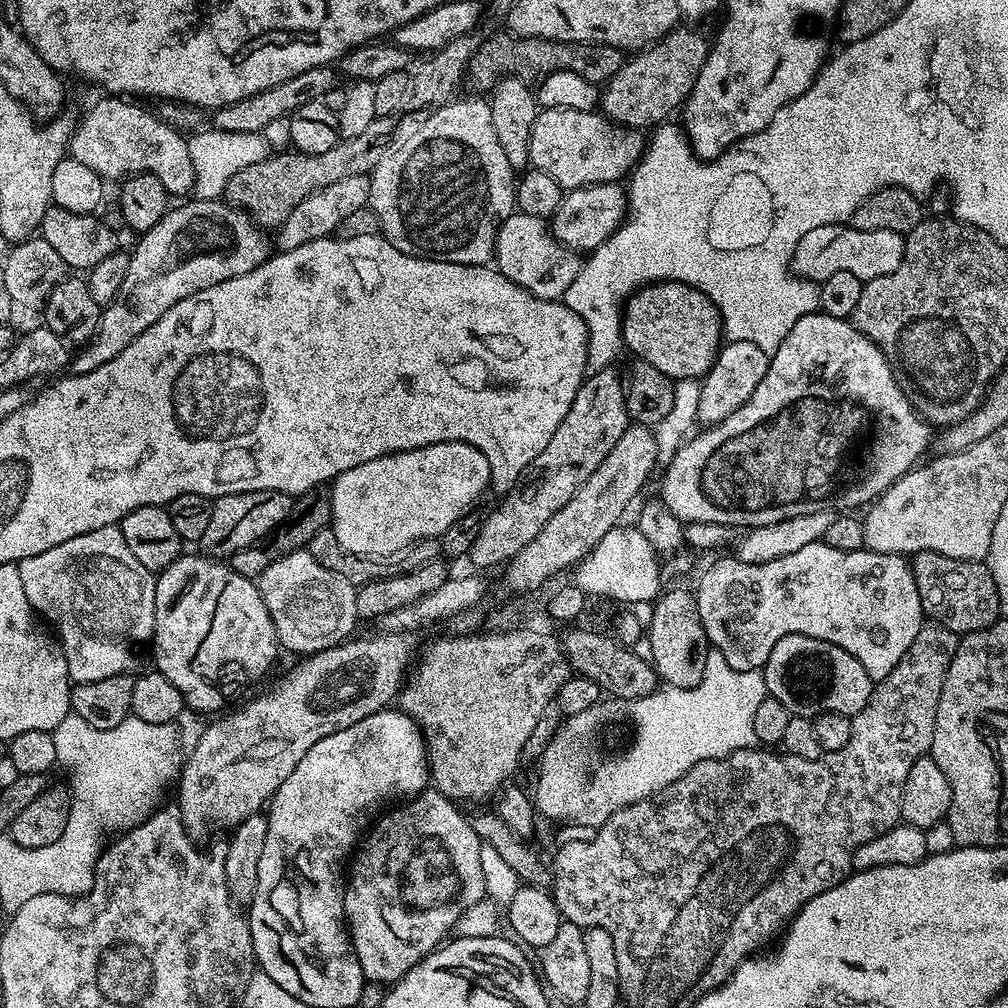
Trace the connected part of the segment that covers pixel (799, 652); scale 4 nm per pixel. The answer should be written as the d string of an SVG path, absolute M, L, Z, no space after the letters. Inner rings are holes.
M790 634L786 638L778 638L774 650L770 650L770 658L764 663L764 685L771 699L782 702L786 710L793 716L806 716L815 718L833 712L843 716L856 716L866 706L866 702L872 697L874 682L870 674L846 650L834 646L830 642L822 642L818 638L810 638L806 634Z

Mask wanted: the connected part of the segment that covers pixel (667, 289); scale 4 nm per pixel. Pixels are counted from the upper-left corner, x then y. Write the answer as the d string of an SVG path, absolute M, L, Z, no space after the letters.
M673 280L653 282L632 293L628 298L628 303L624 306L622 331L623 347L627 351L629 348L634 354L633 357L650 362L654 370L662 370L662 374L669 376L673 382L707 376L722 347L720 312L714 306L712 299L694 286Z

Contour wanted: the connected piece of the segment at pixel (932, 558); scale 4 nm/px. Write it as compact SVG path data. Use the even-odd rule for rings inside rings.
M917 552L911 557L914 582L918 586L918 594L922 598L922 610L929 621L946 626L946 630L957 634L977 632L1001 619L998 586L994 586L994 578L990 574L987 563L974 560L946 558L946 554L937 552Z

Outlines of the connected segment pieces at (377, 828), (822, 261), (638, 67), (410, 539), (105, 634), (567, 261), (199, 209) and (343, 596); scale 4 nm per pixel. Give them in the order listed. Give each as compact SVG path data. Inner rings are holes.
M425 790L419 796L401 804L404 805L401 808L394 809L389 816L382 817L380 821L377 819L371 825L367 835L363 837L362 843L355 849L354 859L351 861L350 871L346 876L346 887L344 890L344 918L348 934L352 938L352 949L356 951L356 957L362 966L362 974L364 975L365 981L381 986L395 984L419 960L425 960L431 952L436 951L441 944L449 939L450 933L462 918L462 914L466 910L473 908L475 904L481 903L486 896L484 879L482 878L482 858L480 857L482 841L478 838L478 834L474 834L469 817L467 815L464 817L459 812L461 809L453 801L447 800L441 792L435 790Z
M843 224L818 226L798 242L792 255L792 271L801 280L819 282L846 270L862 281L873 280L882 274L894 274L904 257L905 237L894 230L858 230Z
M677 26L655 44L637 51L633 55L636 57L625 59L618 74L603 85L598 104L613 125L648 130L665 123L675 108L676 111L683 109L685 100L694 90L694 82L698 82L698 74L702 74L710 47L709 37L707 40L692 28L695 27Z
M453 440L374 458L331 481L330 527L342 550L363 560L385 562L411 544L443 537L454 522L475 509L476 499L489 491L491 478L486 454L472 444Z
M107 524L98 530L90 530L90 534L78 534L78 538L70 538L70 542L62 542L62 546L54 546L42 554L34 554L30 558L19 561L18 567L22 574L22 590L26 590L26 598L30 602L33 613L45 616L50 623L56 624L54 629L58 637L60 647L64 649L64 657L68 663L69 681L76 684L85 684L86 682L98 682L102 678L114 678L115 676L127 676L135 673L141 667L140 647L147 645L152 639L154 630L154 594L156 593L156 576L126 546L126 538L122 538L122 530L115 524Z
M516 210L505 218L496 235L494 267L510 282L523 291L543 300L560 300L570 290L570 282L578 278L582 260L565 244L559 244L552 236L545 217Z
M195 198L189 199L187 202L180 202L177 206L169 207L168 215L158 222L158 226L154 226L149 232L143 233L139 237L140 240L136 244L136 253L133 251L128 257L128 269L126 270L126 279L122 281L122 290L118 290L118 294L112 299L111 304L107 305L101 311L100 325L98 330L92 336L92 339L87 344L79 349L80 352L71 357L70 368L75 375L81 376L90 370L98 370L98 366L102 366L106 362L110 362L110 358L118 358L118 354L122 354L122 350L126 350L126 346L130 346L130 342L141 339L146 330L150 330L150 326L154 326L154 322L158 322L158 318L162 318L162 314L166 314L166 310L170 310L170 306L174 306L179 300L185 300L191 296L199 296L202 290L207 288L215 288L218 282L226 282L230 278L238 278L242 274L250 274L250 270L254 270L259 264L265 264L270 255L270 236L265 229L261 228L251 216L247 216L245 212L241 212L239 208L233 208L231 204L225 202L223 199L218 200L197 200Z
M307 550L285 552L258 578L258 587L272 619L281 649L309 658L338 647L353 635L360 620L357 585L346 582L334 570L318 566Z

